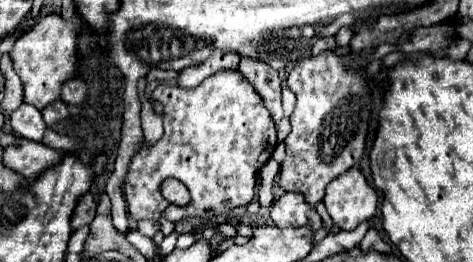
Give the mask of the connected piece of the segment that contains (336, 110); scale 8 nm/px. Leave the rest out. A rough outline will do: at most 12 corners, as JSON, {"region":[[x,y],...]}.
{"region":[[346,56],[300,58],[278,186],[312,208],[364,154],[368,80]]}

